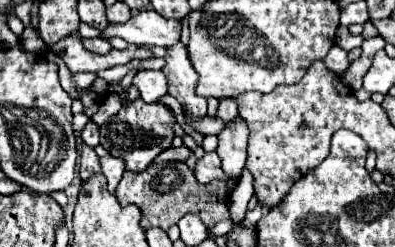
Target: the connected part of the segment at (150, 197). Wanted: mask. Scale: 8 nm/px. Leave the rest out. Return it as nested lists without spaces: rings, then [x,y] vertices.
[[[185,162],[151,164],[147,170],[139,172],[139,174],[125,172],[123,180],[117,186],[115,196],[121,206],[135,204],[143,212],[141,226],[145,230],[153,228],[153,226],[169,230],[173,224],[177,224],[189,212],[199,214],[199,218],[205,222],[207,228],[213,228],[217,222],[229,218],[225,182],[215,180],[211,184],[199,184],[193,176],[193,170],[187,168]]]

